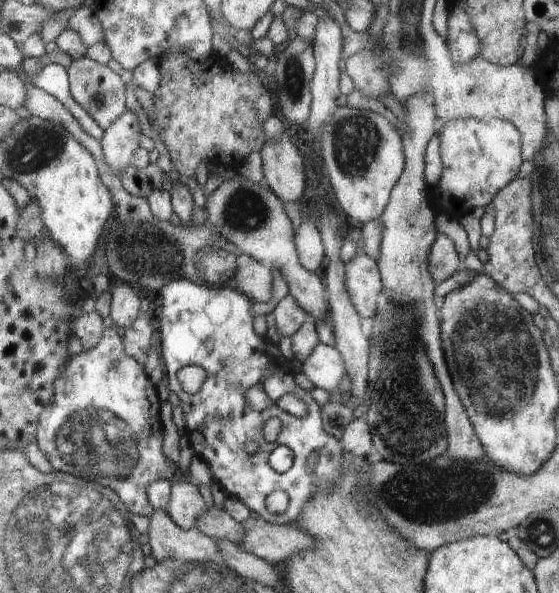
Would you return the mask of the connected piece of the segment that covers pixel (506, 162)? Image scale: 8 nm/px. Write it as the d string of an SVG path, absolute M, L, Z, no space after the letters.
M456 119L439 135L444 170L435 188L441 211L454 207L458 213L471 213L476 207L486 208L496 193L516 178L524 161L520 133L502 119Z

